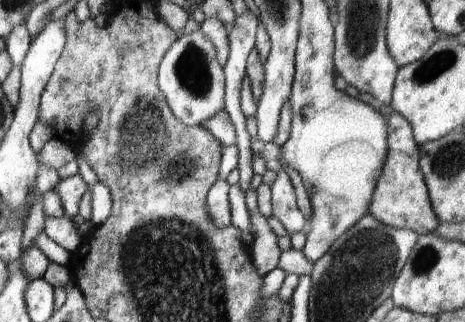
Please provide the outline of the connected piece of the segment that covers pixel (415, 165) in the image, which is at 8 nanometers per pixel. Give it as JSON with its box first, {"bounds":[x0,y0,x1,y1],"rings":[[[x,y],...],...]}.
{"bounds":[369,111,441,236],"rings":[[[390,111],[388,123],[388,158],[377,181],[369,213],[392,228],[414,231],[419,236],[433,233],[441,223],[431,205],[428,187],[420,167],[421,149],[413,139],[410,123],[402,115]]]}

